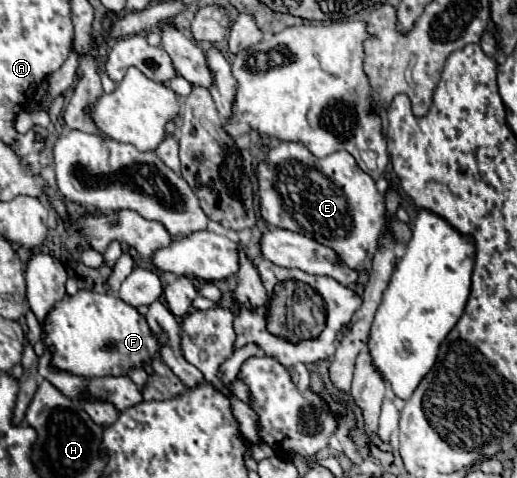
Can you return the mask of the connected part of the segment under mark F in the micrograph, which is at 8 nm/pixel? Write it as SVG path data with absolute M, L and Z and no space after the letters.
M78 291L74 297L66 295L62 303L50 311L44 333L44 343L54 347L52 365L84 377L126 375L128 369L148 365L160 351L158 335L134 307L114 295L94 291Z

